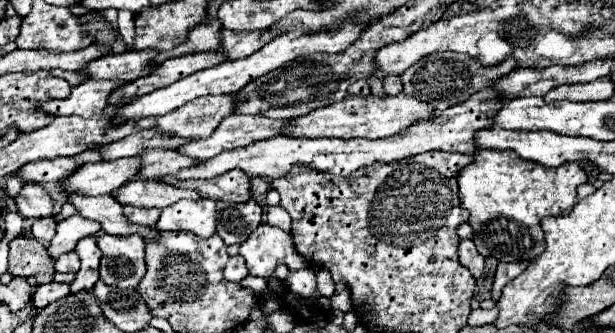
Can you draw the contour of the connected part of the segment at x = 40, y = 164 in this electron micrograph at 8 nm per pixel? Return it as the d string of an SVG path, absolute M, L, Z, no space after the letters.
M88 150L82 152L78 156L70 156L70 158L52 158L52 160L38 160L38 162L30 162L24 168L20 168L20 172L16 172L16 176L20 176L24 182L32 180L36 184L46 184L46 182L60 182L64 178L68 178L72 172L76 172L76 168L84 166L86 162L98 162L102 160L98 150Z

